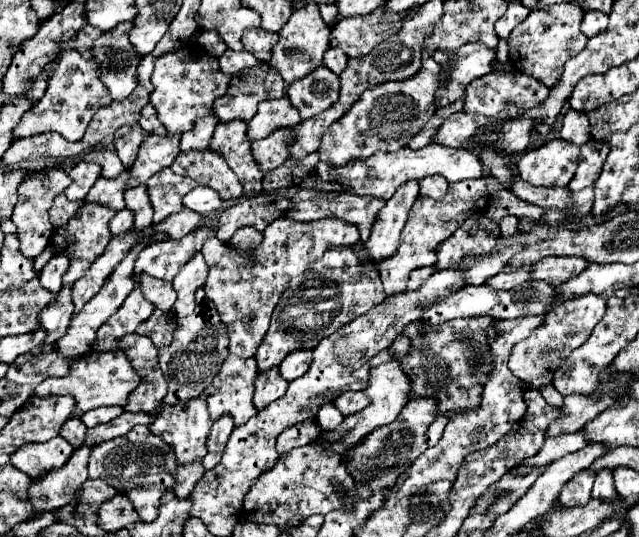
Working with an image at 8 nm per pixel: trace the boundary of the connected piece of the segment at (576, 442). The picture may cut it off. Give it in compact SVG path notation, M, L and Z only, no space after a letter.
M579 430L579 432L573 432L573 434L561 434L561 436L555 436L555 438L547 438L543 448L539 450L539 454L523 460L519 466L515 466L515 470L511 470L513 474L527 474L525 468L543 468L571 452L577 452L581 450L583 446L587 446L587 440L585 440L585 432Z

